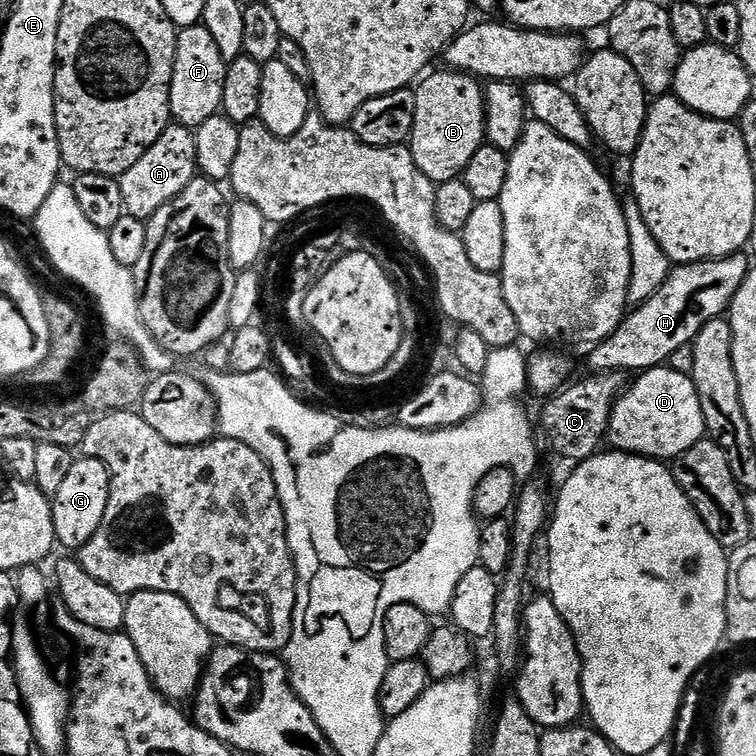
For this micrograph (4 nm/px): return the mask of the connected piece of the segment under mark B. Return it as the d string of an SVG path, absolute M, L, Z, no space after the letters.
M443 71L436 72L433 76L425 75L419 81L419 84L421 83L420 88L417 87L415 89L414 130L410 141L412 157L418 166L418 170L422 170L422 174L426 174L426 178L430 178L432 183L437 186L457 179L464 173L466 166L470 166L470 158L474 158L474 154L478 154L478 150L486 143L484 134L486 130L486 122L484 121L484 88L481 81L466 72Z

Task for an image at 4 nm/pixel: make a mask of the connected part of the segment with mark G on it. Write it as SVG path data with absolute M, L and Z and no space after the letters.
M81 455L73 459L70 474L62 481L58 494L52 501L52 517L54 518L54 534L57 545L62 549L78 550L98 534L98 526L102 526L102 518L106 515L106 502L110 502L110 482L112 476L108 468L98 458Z

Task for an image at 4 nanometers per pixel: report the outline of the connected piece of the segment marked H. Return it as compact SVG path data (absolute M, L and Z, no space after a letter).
M744 254L723 256L720 260L703 260L673 267L661 288L649 300L637 303L637 308L635 305L625 315L618 330L614 330L614 334L610 338L606 338L589 351L592 352L588 356L588 364L592 367L589 369L593 373L622 371L639 374L648 371L649 368L667 365L670 354L674 354L674 350L692 344L708 322L723 317L731 309L732 299L741 295L744 279L748 275L750 275L750 268L748 268L748 260Z

